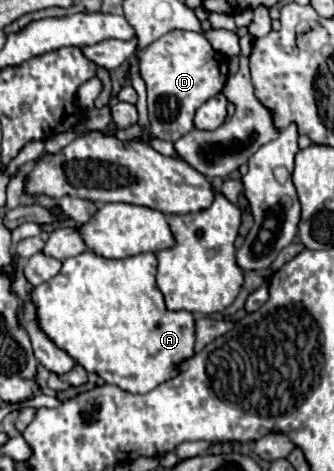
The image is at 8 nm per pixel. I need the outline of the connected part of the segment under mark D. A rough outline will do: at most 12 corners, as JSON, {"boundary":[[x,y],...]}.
{"boundary":[[174,30],[140,52],[152,134],[174,142],[222,92],[228,58]]}

